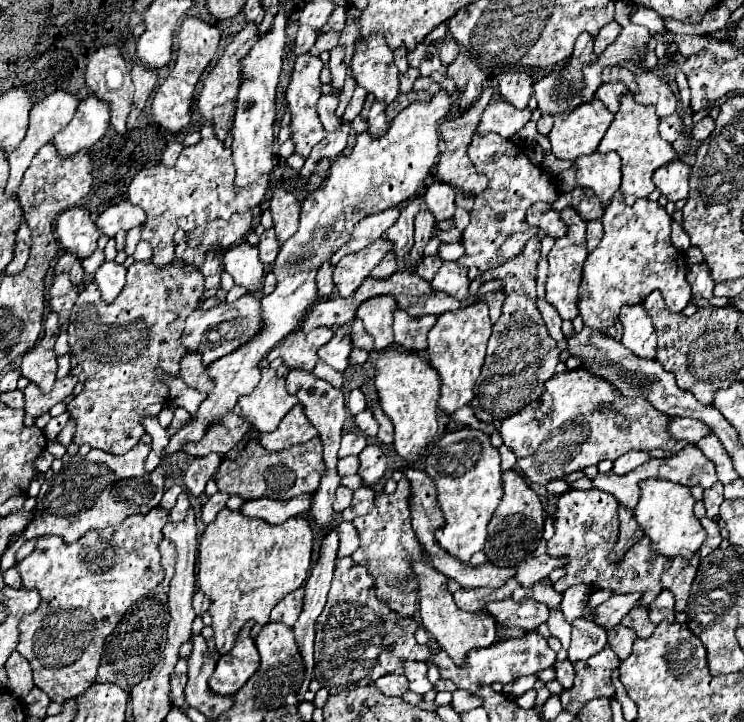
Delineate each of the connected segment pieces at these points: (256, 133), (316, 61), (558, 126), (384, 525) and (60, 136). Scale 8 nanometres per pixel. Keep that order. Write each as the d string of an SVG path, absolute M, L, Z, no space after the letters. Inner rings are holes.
M283 5L273 19L273 25L251 51L241 59L241 87L237 95L237 111L231 127L233 135L233 163L235 163L235 183L237 187L251 185L259 175L273 169L273 123L275 123L275 93L281 75L283 47L285 47L285 27L287 17Z
M309 53L297 57L293 77L291 77L291 83L287 87L287 103L289 103L289 111L291 111L291 117L293 117L293 121L289 125L291 127L291 139L295 141L295 153L305 157L305 159L309 157L313 145L317 145L327 135L319 117L317 117L317 111L315 111L315 103L321 97L321 91L319 91L321 69L323 69L323 63L321 63L319 57L313 57Z
M597 97L569 113L555 115L555 123L549 133L553 155L571 161L581 155L591 155L603 139L611 119L613 113L609 113Z
M403 477L391 495L377 493L375 509L363 517L357 517L353 525L359 531L361 545L351 557L373 575L377 599L401 617L413 617L417 609L417 579L411 569L411 559L421 559L421 547L409 523L409 481Z
M95 95L87 97L79 103L75 117L69 125L53 137L53 145L57 147L59 155L67 159L83 149L93 147L109 127L109 107L103 101L97 101Z

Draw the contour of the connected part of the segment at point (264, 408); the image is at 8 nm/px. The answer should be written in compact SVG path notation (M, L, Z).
M261 369L261 381L251 395L241 399L241 417L257 431L275 431L285 413L297 403L297 397L287 393L285 379L275 375L275 369Z

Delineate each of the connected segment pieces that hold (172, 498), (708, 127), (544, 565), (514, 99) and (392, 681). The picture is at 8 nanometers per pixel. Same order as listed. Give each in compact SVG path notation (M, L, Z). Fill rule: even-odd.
M173 485L173 487L169 487L169 489L165 491L165 495L163 495L163 499L161 499L161 507L169 511L169 507L173 507L173 503L177 501L177 495L179 495L181 491L183 491L183 489L181 489L179 485Z
M709 115L703 117L699 123L693 125L693 139L695 141L705 141L709 137L709 133L713 131L713 127L715 127L715 121Z
M539 555L539 557L529 557L525 561L521 561L515 569L515 579L521 587L529 589L535 581L547 577L555 567L563 567L565 559L557 559L551 555Z
M523 71L501 73L499 75L499 93L501 99L511 103L517 109L527 107L529 97L533 95L533 79Z
M383 675L381 679L375 681L375 685L385 693L385 695L391 695L391 697L401 697L405 691L407 691L407 679L405 675Z

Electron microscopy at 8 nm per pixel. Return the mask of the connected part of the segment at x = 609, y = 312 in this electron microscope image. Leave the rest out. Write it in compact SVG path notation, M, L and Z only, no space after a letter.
M617 191L611 199L611 203L607 205L605 213L603 213L603 239L599 243L599 247L589 253L585 265L583 265L583 279L579 285L579 315L583 317L583 323L587 327L595 327L599 331L605 331L607 327L613 325L613 321L617 319L619 311L623 305L637 305L641 303L651 291L661 291L663 299L667 303L669 311L681 311L689 297L689 283L685 279L687 271L687 263L685 263L685 255L679 253L669 239L671 233L671 217L665 213L665 209L649 199L637 199L633 205L625 205L625 201L621 199L621 191Z

